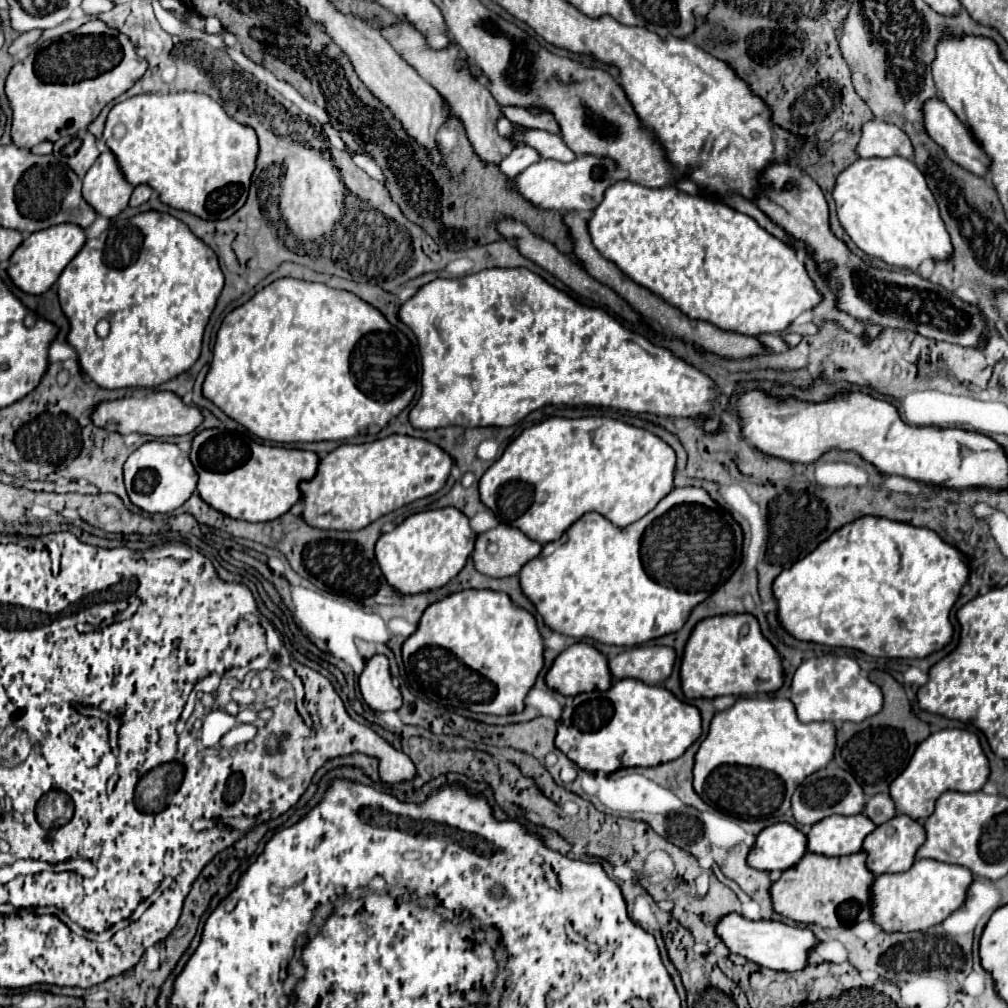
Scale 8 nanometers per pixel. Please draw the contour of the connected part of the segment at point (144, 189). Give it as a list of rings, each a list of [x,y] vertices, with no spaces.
[[[137,185],[135,189],[133,189],[133,195],[131,195],[131,201],[129,201],[129,205],[131,207],[139,207],[139,205],[143,205],[149,197],[151,197],[151,187],[149,185]]]

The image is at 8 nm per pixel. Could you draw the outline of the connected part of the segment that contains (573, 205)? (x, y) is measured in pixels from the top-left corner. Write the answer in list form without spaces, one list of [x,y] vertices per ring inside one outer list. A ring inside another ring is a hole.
[[[579,155],[569,163],[561,163],[555,159],[543,159],[527,167],[517,179],[513,179],[519,193],[531,203],[543,209],[555,211],[593,211],[603,201],[603,193],[617,181],[617,165],[609,157],[595,155]]]

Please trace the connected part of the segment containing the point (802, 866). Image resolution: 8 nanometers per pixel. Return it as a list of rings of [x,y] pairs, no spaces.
[[[807,851],[797,867],[787,869],[781,879],[773,883],[773,909],[797,923],[815,923],[833,929],[871,919],[871,881],[875,881],[875,875],[867,869],[865,859],[865,851],[847,857],[827,857]]]

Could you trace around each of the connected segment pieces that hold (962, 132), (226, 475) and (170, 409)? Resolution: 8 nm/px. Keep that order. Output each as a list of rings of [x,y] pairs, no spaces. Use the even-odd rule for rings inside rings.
[[[927,99],[923,103],[923,125],[927,135],[947,153],[951,161],[963,169],[985,177],[989,171],[989,157],[981,151],[971,131],[947,109],[941,99]]]
[[[207,429],[193,439],[191,461],[199,473],[197,491],[205,503],[231,519],[273,521],[287,513],[299,499],[299,483],[315,477],[317,453],[255,443],[245,433]]]
[[[155,391],[149,395],[131,395],[117,401],[101,403],[93,413],[93,423],[121,435],[129,433],[147,433],[153,437],[175,437],[193,433],[203,421],[203,415],[197,407],[189,407],[181,401],[179,395],[171,391]]]

